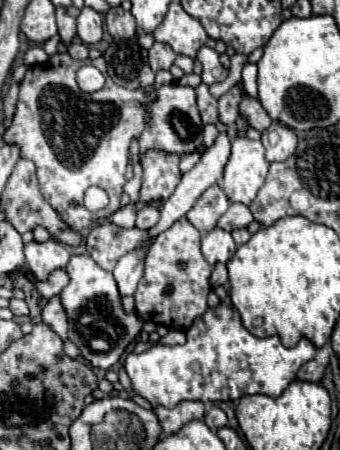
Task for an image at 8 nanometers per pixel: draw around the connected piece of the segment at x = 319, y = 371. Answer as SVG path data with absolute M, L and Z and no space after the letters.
M306 361L306 365L302 365L302 369L298 369L296 379L318 383L322 379L322 375L324 375L324 367L322 365L318 365L316 361Z

